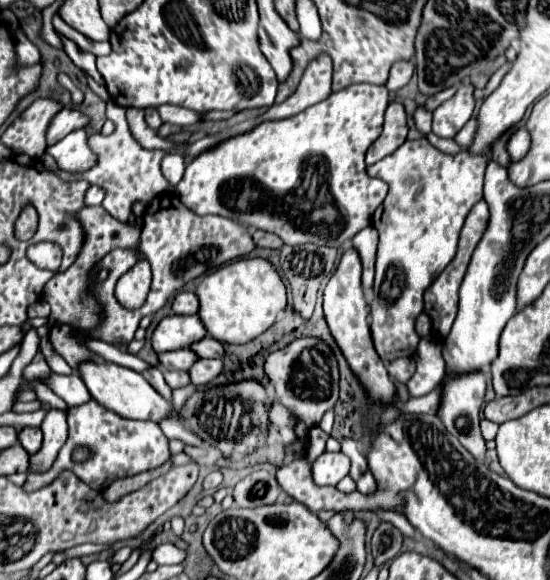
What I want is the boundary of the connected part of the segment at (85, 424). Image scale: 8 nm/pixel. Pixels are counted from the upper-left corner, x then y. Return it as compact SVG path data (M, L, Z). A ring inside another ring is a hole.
M96 400L68 408L68 430L70 430L68 440L62 446L54 466L44 474L28 472L28 482L24 484L26 490L32 492L32 490L38 490L40 486L46 486L48 482L54 482L60 470L74 472L82 482L88 482L88 486L92 486L94 490L104 490L116 478L128 478L146 470L154 470L170 460L168 438L162 434L156 422L122 418L116 412L100 406ZM76 446L88 446L92 450L92 458L82 464L74 462L72 450Z

